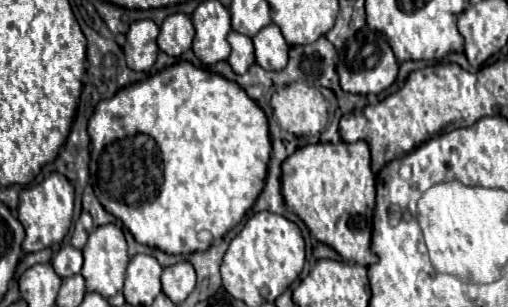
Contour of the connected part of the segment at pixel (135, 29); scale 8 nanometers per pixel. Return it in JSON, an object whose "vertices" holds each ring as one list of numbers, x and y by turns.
{"vertices":[[137,20,127,32,127,42,123,46,127,66,131,70,149,70,157,58,157,36,159,26,153,20]]}

